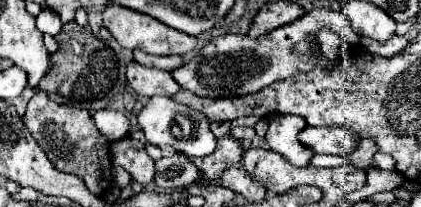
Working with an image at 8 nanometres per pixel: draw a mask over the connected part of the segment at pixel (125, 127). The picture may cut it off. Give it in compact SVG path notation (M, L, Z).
M101 109L93 113L93 123L95 127L113 143L119 141L121 137L127 135L129 131L129 119L113 109Z

